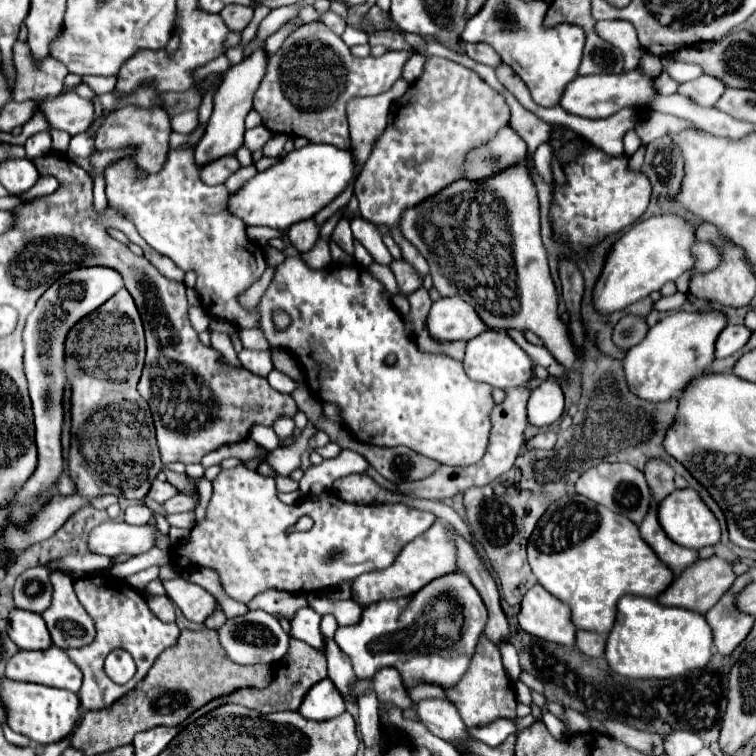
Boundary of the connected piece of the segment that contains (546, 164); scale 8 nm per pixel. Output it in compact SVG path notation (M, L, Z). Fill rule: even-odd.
M542 143L534 153L534 163L538 173L551 186L554 186L554 179L551 172L552 147L549 143Z

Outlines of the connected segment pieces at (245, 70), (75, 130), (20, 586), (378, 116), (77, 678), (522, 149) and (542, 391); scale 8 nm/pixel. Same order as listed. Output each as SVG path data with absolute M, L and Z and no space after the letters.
M258 48L248 58L244 58L238 66L232 66L226 72L224 82L214 96L214 112L208 120L208 128L194 150L194 160L198 166L212 162L212 160L218 160L218 158L228 156L228 154L236 154L236 150L242 146L244 132L246 132L244 118L252 110L252 98L254 98L256 88L260 86L260 80L264 78L266 66L268 66L268 54L264 48Z
M64 90L56 98L40 100L36 112L40 112L46 118L50 128L64 130L70 136L86 132L94 116L94 108L90 100L84 100L70 90Z
M48 564L36 566L26 570L16 578L14 584L14 602L22 610L38 612L42 614L52 600L52 584L50 584L50 574L56 572Z
M398 78L396 84L374 98L352 98L346 106L348 122L350 122L350 134L352 134L352 150L356 152L356 164L358 170L362 170L364 162L374 150L376 140L382 136L388 120L388 112L394 100L404 96L408 90L408 82L404 78Z
M56 646L48 650L20 650L6 666L6 678L20 682L34 682L52 688L66 688L78 692L82 686L80 668L68 654Z
M510 126L502 128L492 142L474 148L466 156L466 174L470 180L480 180L492 176L516 162L526 154L526 142Z
M544 380L528 398L528 420L534 426L550 426L564 412L564 394L556 380Z

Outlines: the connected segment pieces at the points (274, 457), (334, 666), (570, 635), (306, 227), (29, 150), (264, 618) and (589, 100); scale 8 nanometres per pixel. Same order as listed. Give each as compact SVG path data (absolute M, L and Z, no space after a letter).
M308 424L306 430L300 432L290 446L282 446L270 454L268 462L276 468L276 472L280 476L288 476L292 470L296 470L300 466L300 454L308 448L308 440L314 432L316 432L316 428L312 424Z
M326 640L326 658L328 658L328 678L334 682L334 686L348 702L356 704L356 696L352 696L352 680L356 678L356 674L352 670L348 656L340 652L334 640Z
M540 584L530 588L524 596L522 610L518 614L518 622L528 634L564 646L572 646L576 640L576 626L570 618L570 608L550 596L550 592Z
M304 220L300 224L294 224L286 232L288 232L290 244L302 254L302 252L308 252L316 244L320 228L318 228L318 224L314 220Z
M42 130L34 136L28 138L26 142L26 154L28 158L34 158L34 156L42 156L42 154L48 154L52 150L52 136L48 130Z
M250 610L244 618L230 618L220 630L220 642L228 656L238 664L272 664L282 660L282 656L288 652L290 636L282 630L280 622L262 610Z
M632 70L628 74L596 74L596 76L576 76L572 84L562 92L560 106L568 114L576 114L582 118L608 118L616 114L620 108L636 108L642 112L642 108L648 106L648 102L656 96L654 80L650 76L640 74L640 70Z

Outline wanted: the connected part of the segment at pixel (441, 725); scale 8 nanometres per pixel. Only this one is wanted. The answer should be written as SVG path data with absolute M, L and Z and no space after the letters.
M428 698L416 704L422 724L442 740L470 740L466 726L452 702L442 698Z

